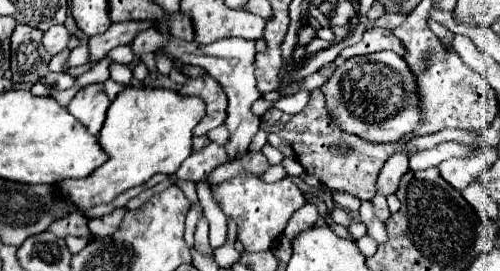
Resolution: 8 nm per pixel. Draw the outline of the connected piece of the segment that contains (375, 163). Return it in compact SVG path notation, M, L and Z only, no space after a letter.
M321 89L311 91L309 103L305 105L301 113L287 115L271 107L261 117L261 129L267 133L277 133L281 139L289 141L297 153L297 161L303 165L303 169L309 175L315 175L321 181L321 185L325 185L331 191L347 191L361 201L373 199L373 195L377 193L375 183L377 183L377 175L381 167L393 153L405 151L405 145L407 145L407 141L373 143L357 135L345 133L331 117Z

